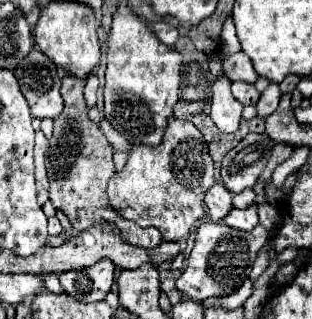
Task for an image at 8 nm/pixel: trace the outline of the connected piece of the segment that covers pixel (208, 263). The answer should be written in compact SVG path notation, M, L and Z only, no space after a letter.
M206 221L198 227L196 233L196 245L188 257L186 269L182 271L182 275L176 281L178 291L182 291L186 297L202 303L208 297L214 295L226 295L232 289L240 287L242 281L248 277L250 267L256 261L258 251L266 245L268 241L268 233L262 225L258 225L254 231L236 231L230 229L224 223L214 223L214 221Z

